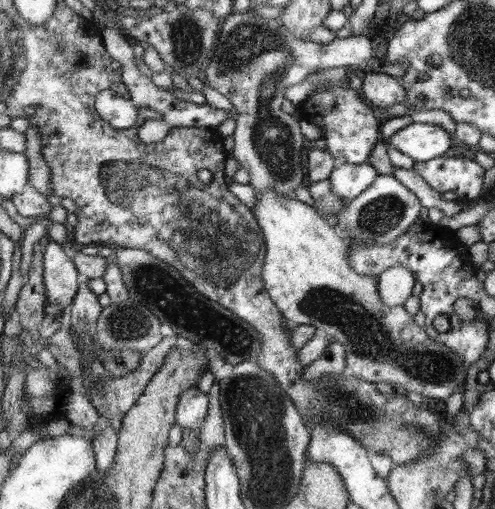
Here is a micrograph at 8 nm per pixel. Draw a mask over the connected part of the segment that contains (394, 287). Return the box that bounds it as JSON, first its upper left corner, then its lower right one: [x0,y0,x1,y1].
[377,265,415,307]

